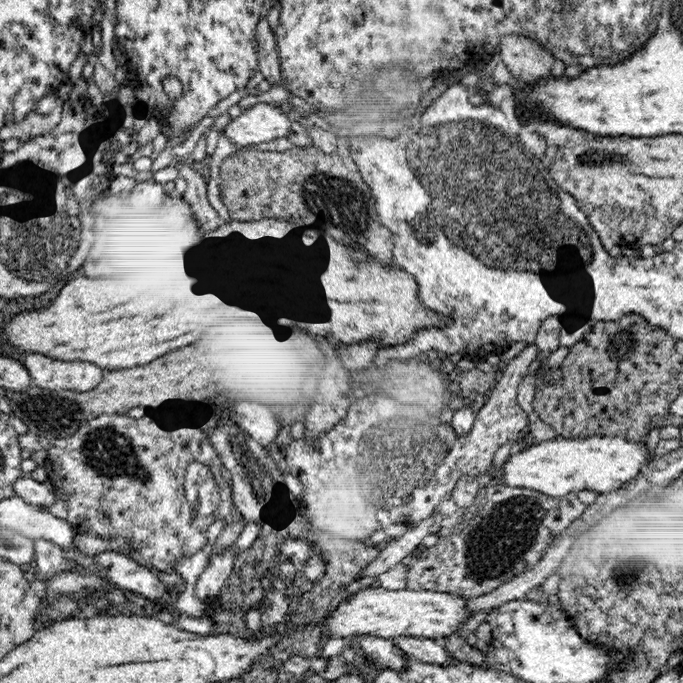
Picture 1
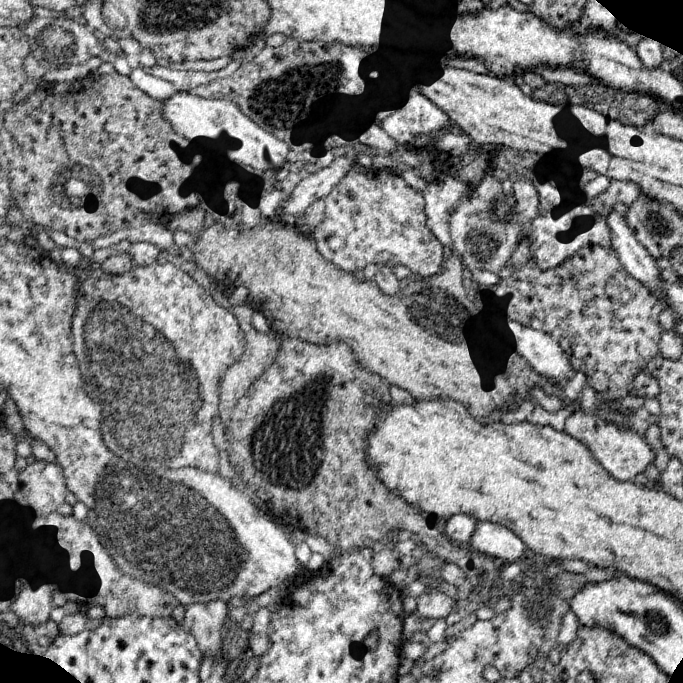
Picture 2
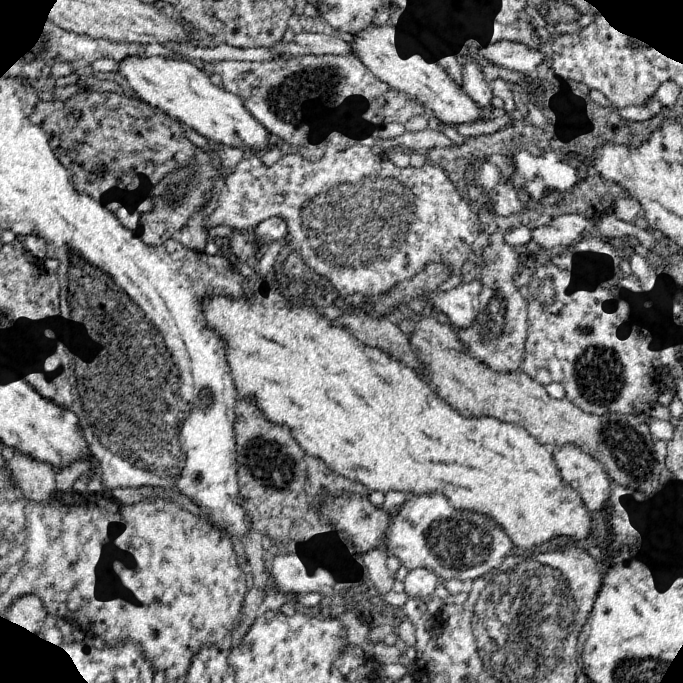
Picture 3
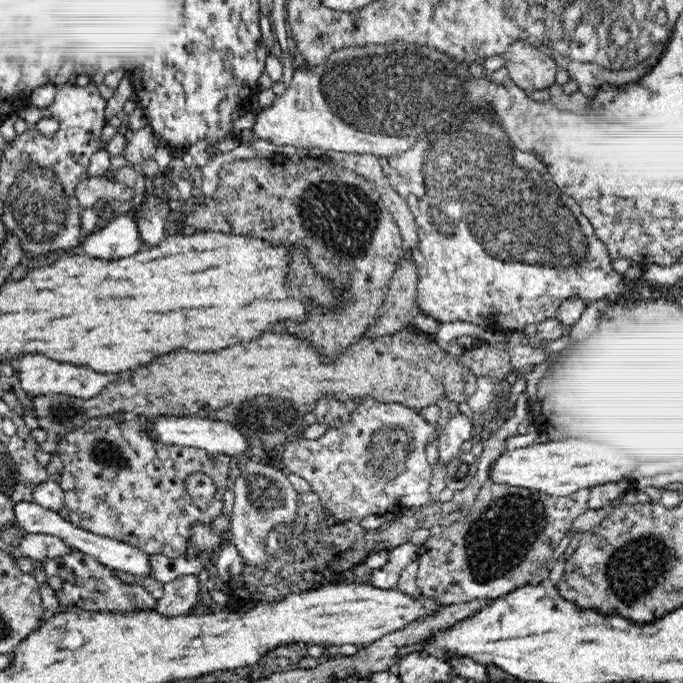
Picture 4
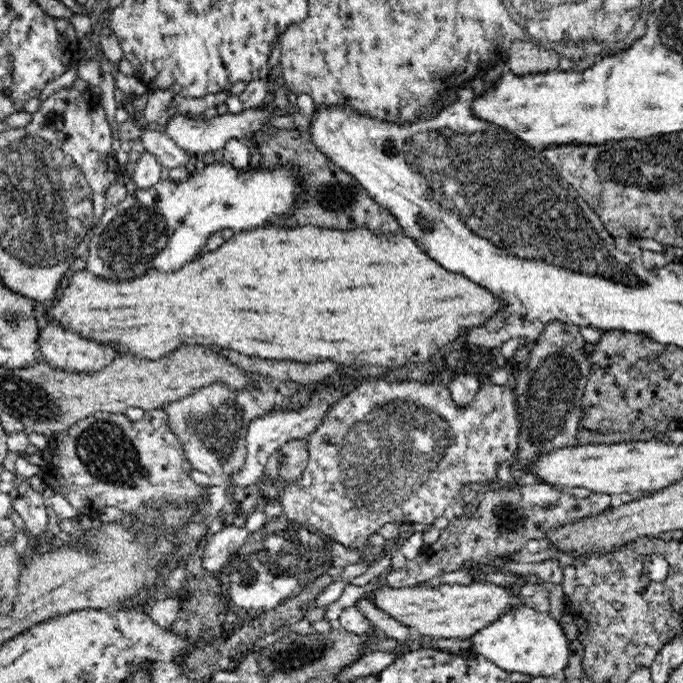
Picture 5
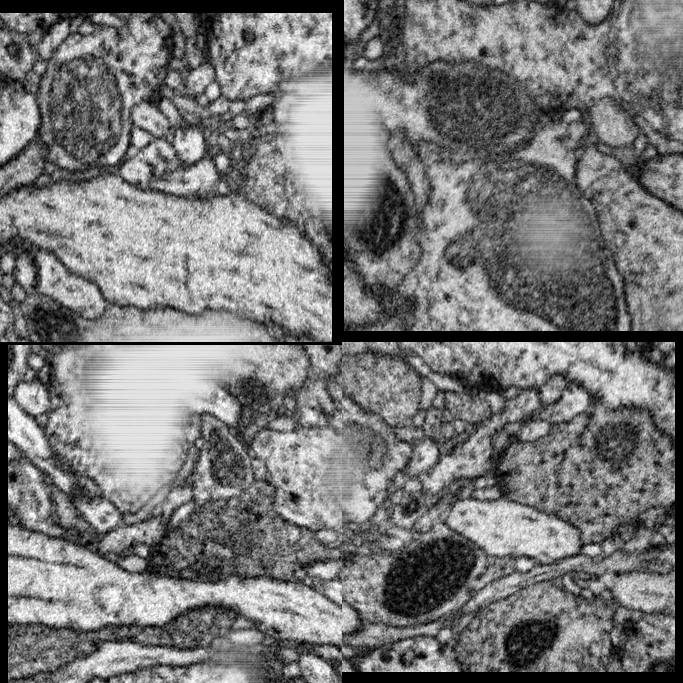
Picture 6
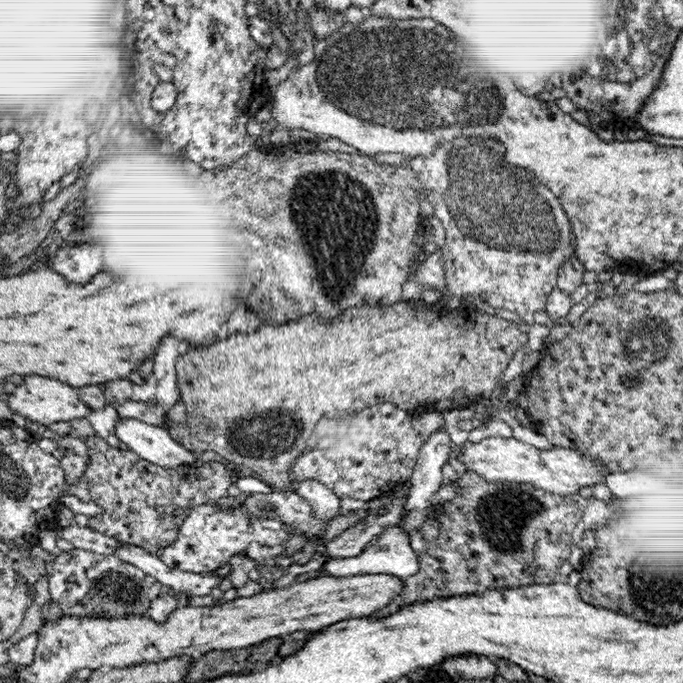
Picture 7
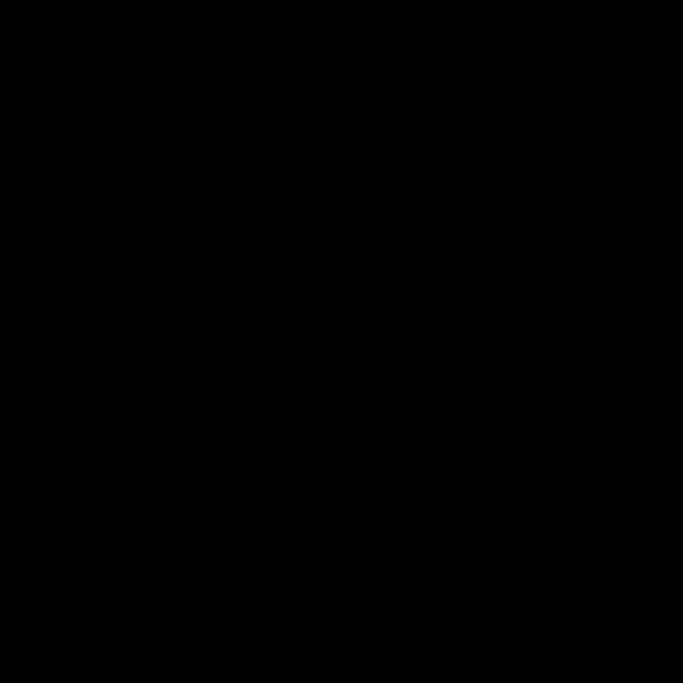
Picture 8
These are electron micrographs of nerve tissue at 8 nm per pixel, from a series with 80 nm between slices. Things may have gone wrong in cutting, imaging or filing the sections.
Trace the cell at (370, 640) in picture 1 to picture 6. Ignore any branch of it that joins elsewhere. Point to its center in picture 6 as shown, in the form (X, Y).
(319, 675)

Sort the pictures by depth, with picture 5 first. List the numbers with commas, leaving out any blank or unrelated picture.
5, 3, 1, 6, 4, 2, 7

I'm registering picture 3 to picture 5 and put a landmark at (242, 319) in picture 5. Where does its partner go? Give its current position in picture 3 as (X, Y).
(413, 414)

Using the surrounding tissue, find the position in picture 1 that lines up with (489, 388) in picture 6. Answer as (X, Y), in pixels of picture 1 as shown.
(497, 348)

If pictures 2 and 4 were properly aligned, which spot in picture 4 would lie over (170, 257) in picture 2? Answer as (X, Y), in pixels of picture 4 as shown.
(532, 330)

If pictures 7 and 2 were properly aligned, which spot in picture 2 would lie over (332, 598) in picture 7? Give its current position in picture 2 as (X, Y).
(486, 106)

